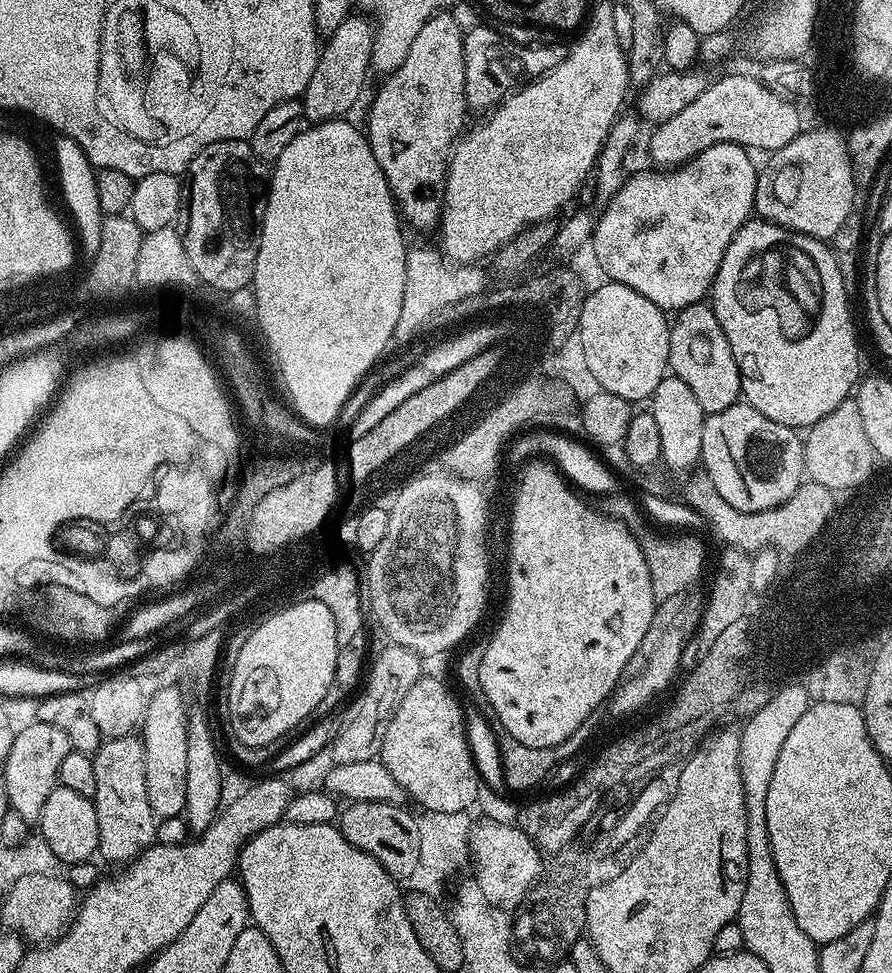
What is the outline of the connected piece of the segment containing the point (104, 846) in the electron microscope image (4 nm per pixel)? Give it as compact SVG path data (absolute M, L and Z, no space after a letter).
M139 735L105 739L92 756L94 766L94 803L98 814L98 856L108 864L127 866L157 843L158 818L146 794L146 754Z

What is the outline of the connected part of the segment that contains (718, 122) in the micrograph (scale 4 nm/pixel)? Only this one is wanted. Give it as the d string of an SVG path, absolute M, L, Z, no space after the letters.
M755 75L713 79L684 110L655 125L649 158L657 169L671 170L687 164L715 144L740 144L749 150L761 148L764 154L771 154L801 133L800 112L797 105L783 101Z

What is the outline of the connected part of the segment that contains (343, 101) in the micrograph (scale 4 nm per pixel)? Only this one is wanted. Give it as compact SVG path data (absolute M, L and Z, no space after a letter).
M351 14L323 41L318 66L314 66L314 74L310 74L310 82L302 97L304 115L309 121L338 120L349 115L348 111L359 102L360 95L364 92L364 83L367 82L368 72L370 73L372 68L372 47L375 37L373 21L367 15Z

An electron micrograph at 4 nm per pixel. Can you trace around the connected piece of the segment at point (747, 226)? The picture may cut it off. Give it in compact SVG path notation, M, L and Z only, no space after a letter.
M759 218L748 219L734 234L734 238L718 266L716 280L710 289L710 307L718 318L718 326L722 326L722 330L726 334L726 342L730 342L734 362L738 362L743 399L750 406L754 406L754 410L758 410L758 414L766 414L766 418L770 418L770 422L778 422L787 428L807 430L822 418L826 418L826 414L830 414L830 410L838 407L843 400L849 399L853 395L854 389L861 379L862 371L860 372L860 348L856 345L856 324L852 321L851 310L848 309L848 296L850 296L850 292L842 282L842 274L838 270L836 256L825 241L792 232Z

